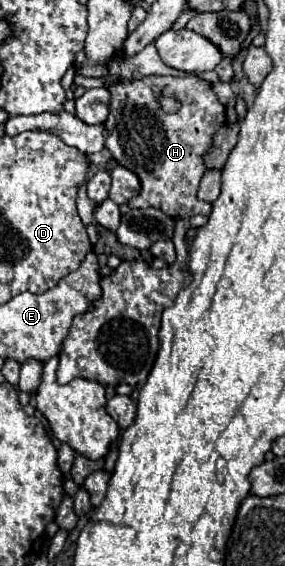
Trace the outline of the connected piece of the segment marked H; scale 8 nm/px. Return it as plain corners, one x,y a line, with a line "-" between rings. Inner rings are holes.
150,76
150,78
134,78
134,80
116,80
106,86
110,92
110,114
104,122
104,146
116,158
116,162
140,178
140,194
134,196
128,206
130,208
158,208
172,218
190,218
194,214
210,214
212,206
208,202
200,202
196,198
198,184
206,172
202,164
202,154
212,146
212,134
226,122
224,106
210,88
210,82
198,76
-
160,98
176,98
180,102
180,110
168,114
160,108

